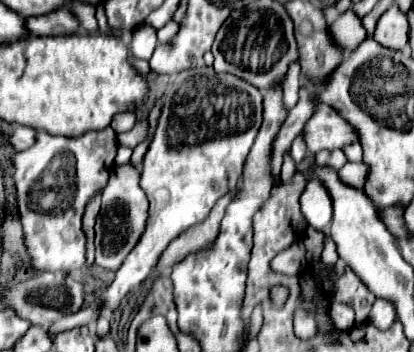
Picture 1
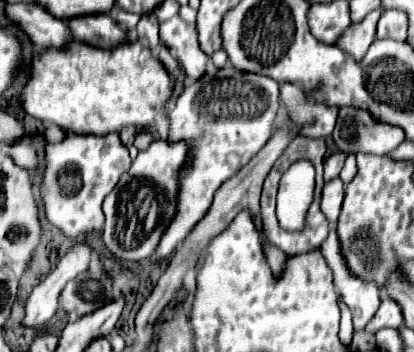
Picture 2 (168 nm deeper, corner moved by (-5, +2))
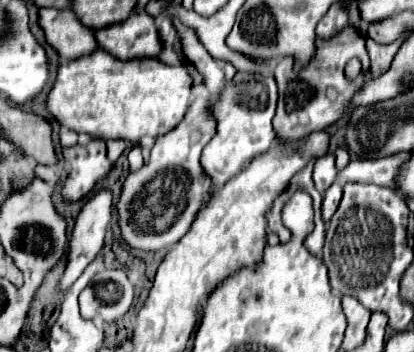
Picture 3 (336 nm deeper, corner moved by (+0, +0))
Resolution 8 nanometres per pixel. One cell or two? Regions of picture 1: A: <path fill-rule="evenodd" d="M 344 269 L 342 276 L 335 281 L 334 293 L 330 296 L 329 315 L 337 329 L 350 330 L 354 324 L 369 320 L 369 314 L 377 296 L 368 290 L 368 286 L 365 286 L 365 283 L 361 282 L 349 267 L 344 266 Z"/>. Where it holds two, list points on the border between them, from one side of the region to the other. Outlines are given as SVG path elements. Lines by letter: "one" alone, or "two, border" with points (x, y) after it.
A: two, border (330, 302), (340, 301), (346, 303), (354, 312), (355, 323)

